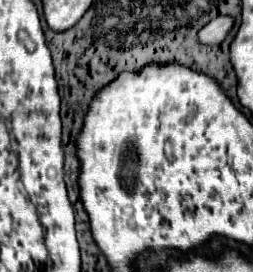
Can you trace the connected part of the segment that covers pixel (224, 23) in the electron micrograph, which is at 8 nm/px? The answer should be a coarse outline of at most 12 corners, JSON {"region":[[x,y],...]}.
{"region":[[218,16],[198,32],[198,42],[220,44],[232,28],[230,16]]}

